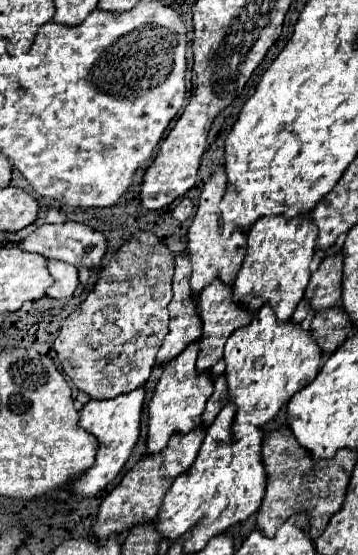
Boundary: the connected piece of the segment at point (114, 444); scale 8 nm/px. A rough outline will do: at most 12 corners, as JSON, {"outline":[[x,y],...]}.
{"outline":[[145,389],[89,399],[79,427],[99,439],[95,465],[71,483],[93,497],[127,463]]}

